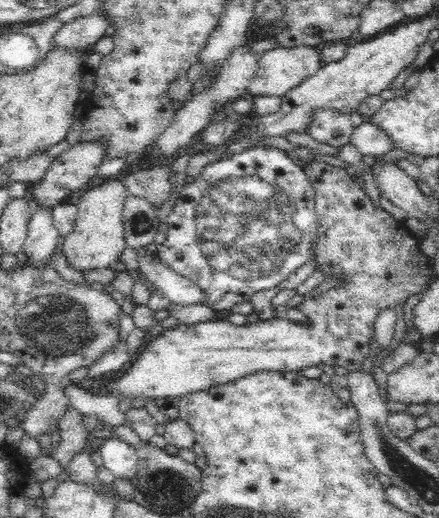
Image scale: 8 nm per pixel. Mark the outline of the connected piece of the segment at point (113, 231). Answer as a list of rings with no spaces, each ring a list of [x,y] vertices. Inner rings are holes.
[[[118,179],[92,189],[85,188],[77,195],[78,213],[75,226],[65,235],[61,251],[68,265],[78,271],[104,269],[110,268],[110,265],[120,258],[120,254],[127,247],[122,221],[123,205],[127,195],[125,185]]]

